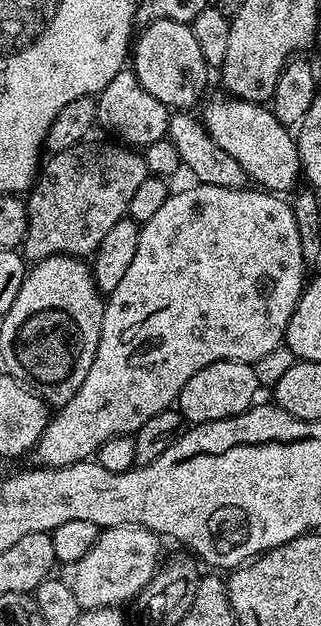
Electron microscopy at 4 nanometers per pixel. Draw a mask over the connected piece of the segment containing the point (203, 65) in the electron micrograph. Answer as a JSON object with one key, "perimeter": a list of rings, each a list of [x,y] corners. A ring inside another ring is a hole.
{"perimeter":[[[154,18],[142,32],[138,32],[131,49],[131,69],[135,72],[139,83],[168,109],[175,111],[190,110],[198,100],[202,100],[202,93],[207,85],[209,66],[201,53],[192,26],[188,22],[177,20],[159,20]]]}

